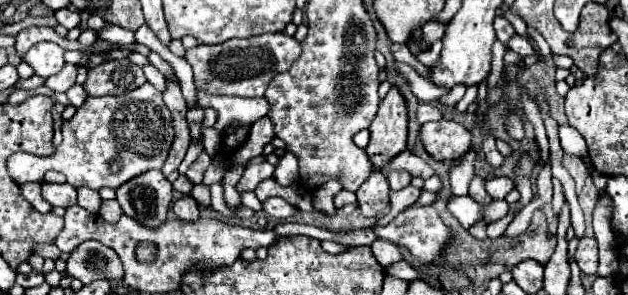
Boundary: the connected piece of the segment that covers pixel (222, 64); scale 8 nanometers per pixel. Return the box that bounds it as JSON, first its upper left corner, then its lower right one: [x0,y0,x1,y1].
[185,33,301,97]

